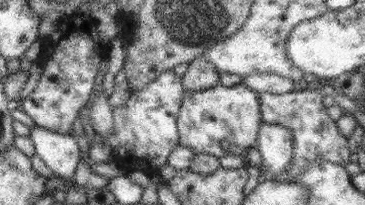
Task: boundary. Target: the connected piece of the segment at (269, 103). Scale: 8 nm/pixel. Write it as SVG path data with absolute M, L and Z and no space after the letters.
M316 89L290 91L284 94L257 92L261 119L266 124L281 124L292 133L293 153L285 171L269 176L274 182L292 183L295 176L301 174L309 164L317 160L326 160L332 164L344 167L349 161L349 151L346 139L336 129L334 120L326 113L326 107L321 103L322 95Z

